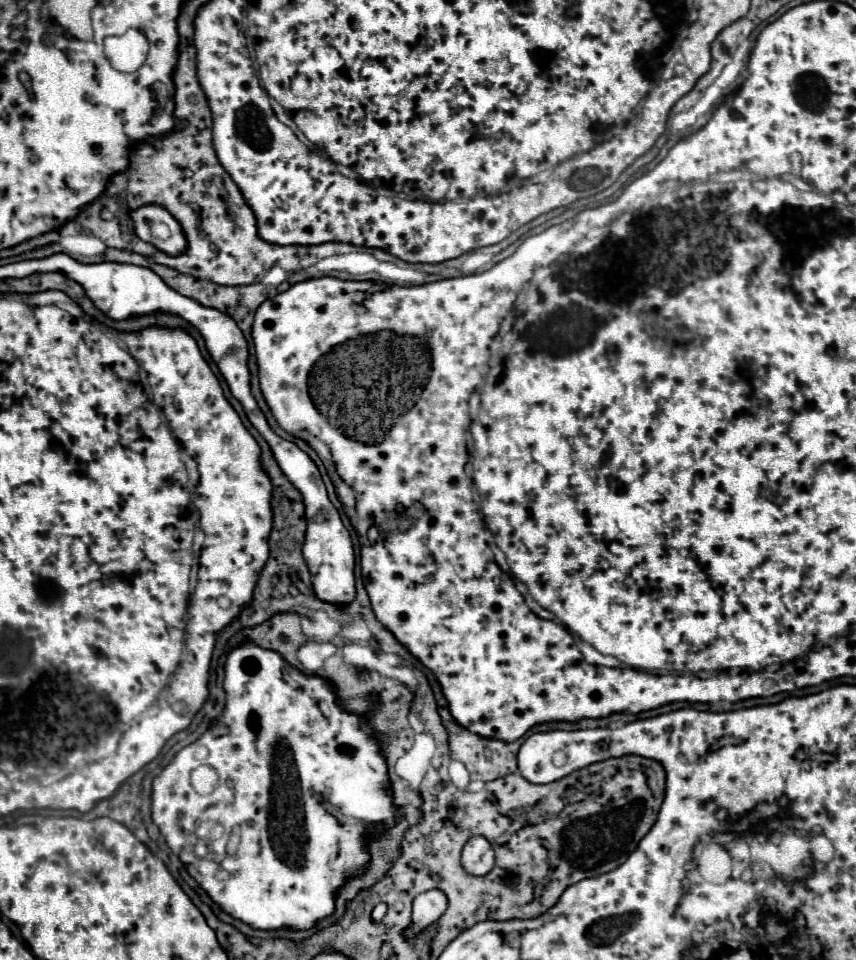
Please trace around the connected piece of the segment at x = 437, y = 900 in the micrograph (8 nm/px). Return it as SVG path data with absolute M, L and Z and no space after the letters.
M427 890L413 900L413 924L403 932L407 940L417 936L429 924L437 922L447 908L447 896L441 890Z

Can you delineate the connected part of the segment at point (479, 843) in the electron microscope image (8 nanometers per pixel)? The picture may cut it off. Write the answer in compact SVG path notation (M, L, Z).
M483 836L469 838L461 856L461 866L465 868L465 872L471 876L485 876L493 870L493 864L495 864L495 854L489 840Z

